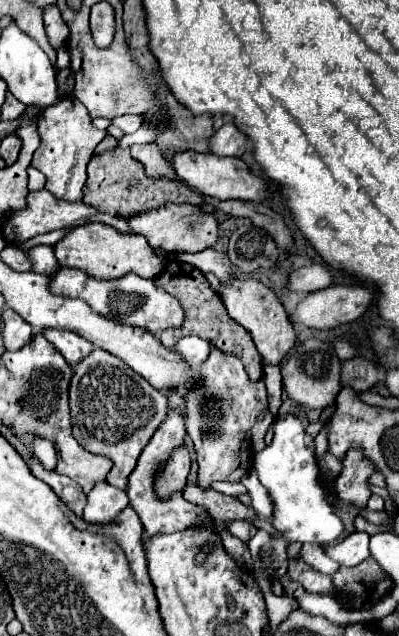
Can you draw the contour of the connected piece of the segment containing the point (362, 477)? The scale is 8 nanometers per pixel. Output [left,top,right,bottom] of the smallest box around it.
[327,448,375,546]

